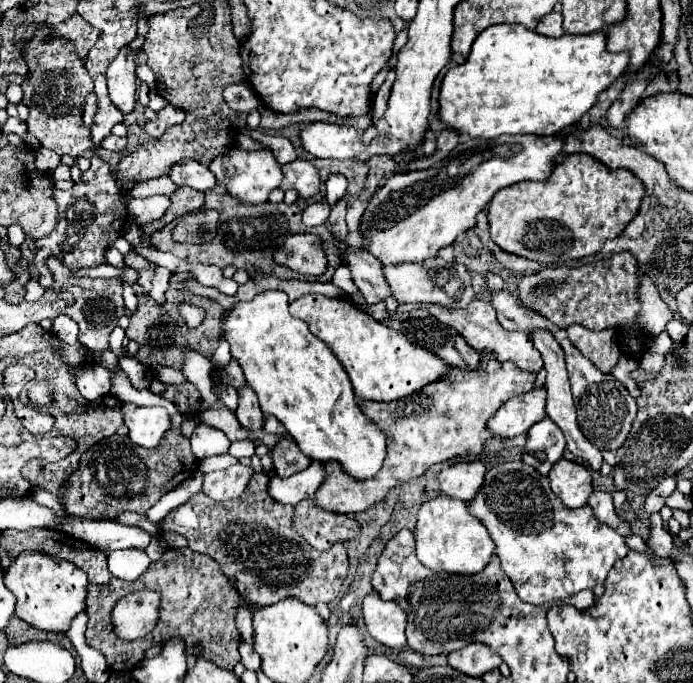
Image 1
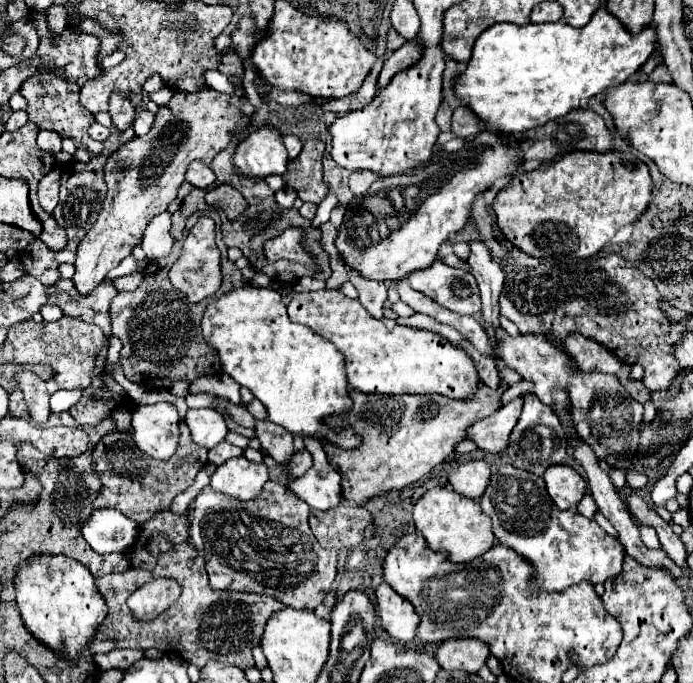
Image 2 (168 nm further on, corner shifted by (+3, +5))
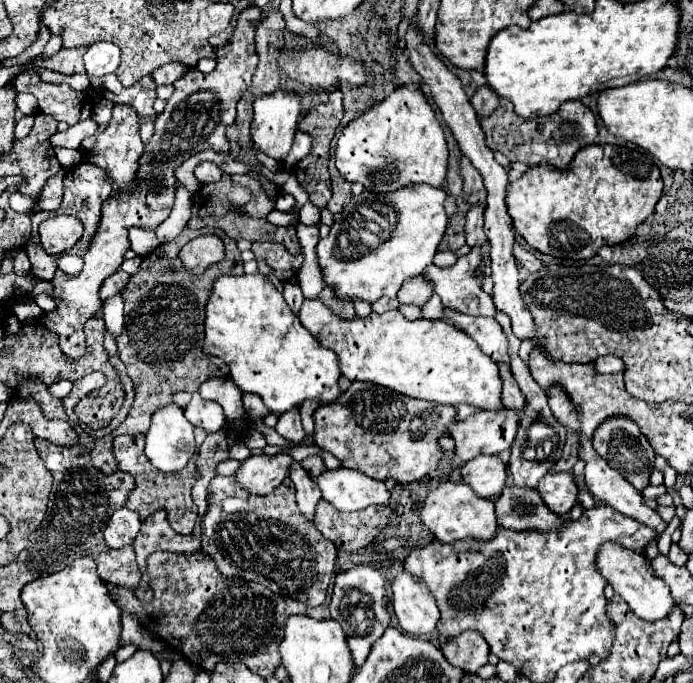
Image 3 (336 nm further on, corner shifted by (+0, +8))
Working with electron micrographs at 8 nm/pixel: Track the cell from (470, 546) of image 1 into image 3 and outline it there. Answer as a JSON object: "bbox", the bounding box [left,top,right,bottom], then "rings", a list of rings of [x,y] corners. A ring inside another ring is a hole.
{"bbox":[421,480,497,542],"rings":[[[443,480],[437,488],[433,488],[421,508],[423,524],[435,534],[439,542],[457,542],[465,538],[491,540],[497,534],[495,506],[487,498],[479,498],[467,484]]]}

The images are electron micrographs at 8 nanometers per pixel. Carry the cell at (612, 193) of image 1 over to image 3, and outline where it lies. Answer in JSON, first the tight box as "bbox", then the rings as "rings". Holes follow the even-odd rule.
{"bbox":[507,146,663,258],"rings":[[[585,146],[573,158],[569,170],[559,170],[553,166],[533,166],[521,178],[509,184],[507,188],[507,212],[513,220],[513,230],[529,242],[531,248],[543,254],[557,258],[591,258],[597,254],[597,248],[607,244],[615,246],[629,240],[635,234],[635,228],[653,214],[657,200],[661,198],[663,180],[655,162],[643,154],[639,148],[629,146]]]}

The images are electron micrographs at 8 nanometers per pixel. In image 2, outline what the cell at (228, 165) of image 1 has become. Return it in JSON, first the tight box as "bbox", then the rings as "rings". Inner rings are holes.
{"bbox":[234,125,288,179],"rings":[[[272,125],[260,127],[238,145],[234,165],[252,179],[284,175],[288,165],[288,153],[282,143],[282,133]]]}

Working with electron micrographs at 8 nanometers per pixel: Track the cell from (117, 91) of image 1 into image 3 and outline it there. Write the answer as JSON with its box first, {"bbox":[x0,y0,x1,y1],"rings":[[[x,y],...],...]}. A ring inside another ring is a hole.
{"bbox":[85,104,143,188],"rings":[[[115,104],[113,118],[107,124],[107,130],[97,136],[97,144],[93,148],[93,156],[87,156],[85,160],[91,164],[97,164],[107,170],[109,180],[113,188],[135,188],[135,172],[137,172],[137,160],[143,152],[143,142],[139,138],[139,114],[125,104]]]}

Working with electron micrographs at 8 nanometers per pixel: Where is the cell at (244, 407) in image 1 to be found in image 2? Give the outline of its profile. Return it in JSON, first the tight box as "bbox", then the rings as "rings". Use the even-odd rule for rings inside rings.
{"bbox":[256,421,294,467],"rings":[[[256,421],[256,437],[262,441],[266,455],[270,455],[276,463],[286,467],[294,455],[294,435],[290,435],[284,427],[278,427],[270,421]]]}

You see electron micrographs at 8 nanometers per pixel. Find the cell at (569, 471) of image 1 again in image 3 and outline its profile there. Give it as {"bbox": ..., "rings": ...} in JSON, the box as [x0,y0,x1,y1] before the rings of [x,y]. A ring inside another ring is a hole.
{"bbox":[537,472,577,516],"rings":[[[547,472],[539,484],[537,490],[541,492],[545,504],[559,516],[567,514],[577,504],[577,482],[571,472]]]}

